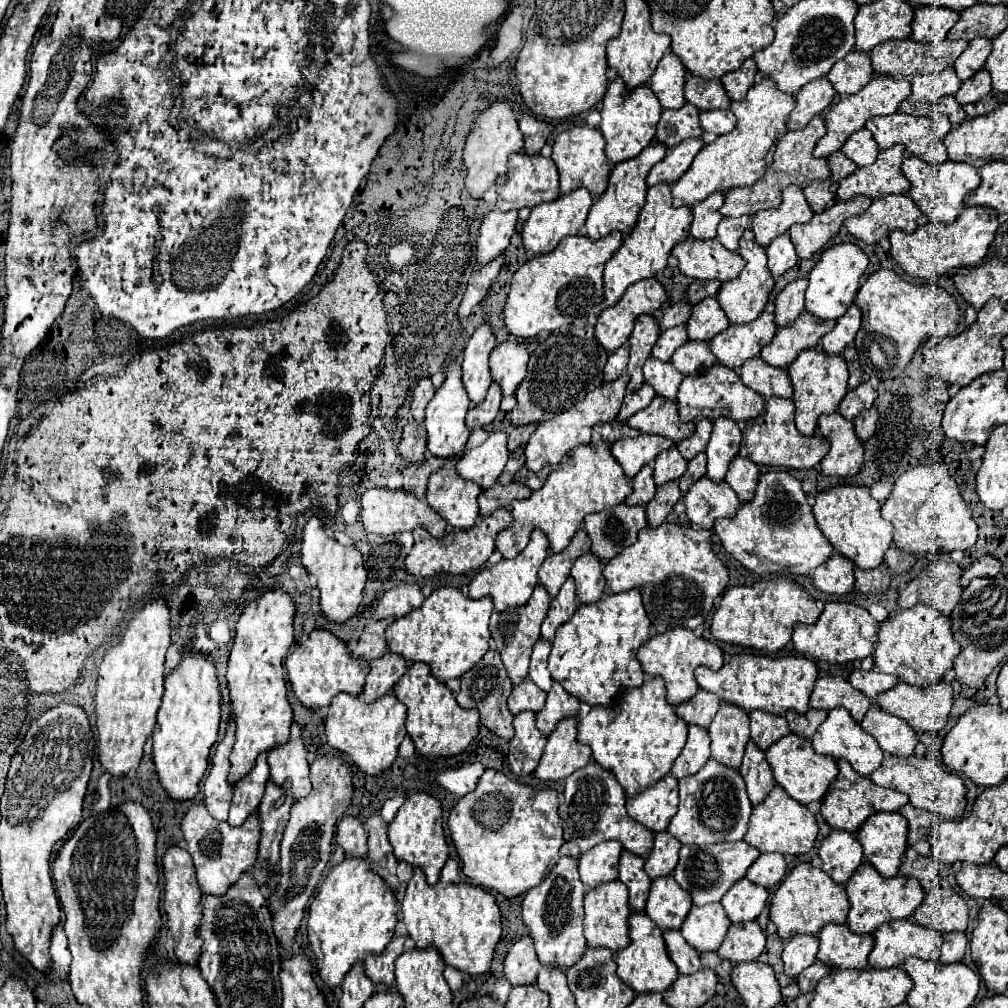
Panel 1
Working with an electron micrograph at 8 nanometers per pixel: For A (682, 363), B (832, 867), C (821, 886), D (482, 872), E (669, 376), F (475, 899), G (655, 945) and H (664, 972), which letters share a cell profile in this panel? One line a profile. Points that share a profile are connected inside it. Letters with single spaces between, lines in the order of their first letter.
A
B
C
D
E
F
G H

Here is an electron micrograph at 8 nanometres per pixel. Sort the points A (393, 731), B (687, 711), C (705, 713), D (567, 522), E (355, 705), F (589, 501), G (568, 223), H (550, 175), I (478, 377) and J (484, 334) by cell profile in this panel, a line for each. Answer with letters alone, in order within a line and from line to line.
A E
B C
D F
G
H
I J

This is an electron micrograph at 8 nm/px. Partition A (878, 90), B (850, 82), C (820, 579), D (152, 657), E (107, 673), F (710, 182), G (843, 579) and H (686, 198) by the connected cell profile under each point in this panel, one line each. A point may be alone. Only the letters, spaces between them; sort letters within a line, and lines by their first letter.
A
B
C G
D E
F H

